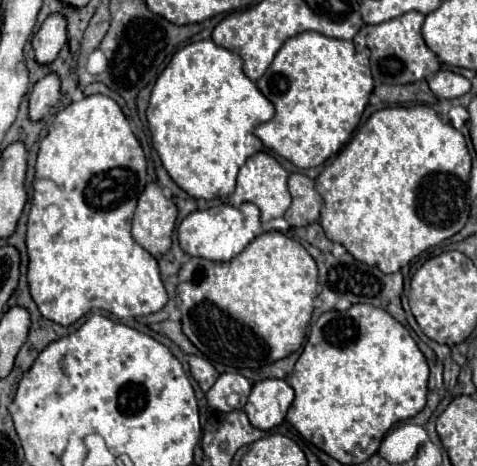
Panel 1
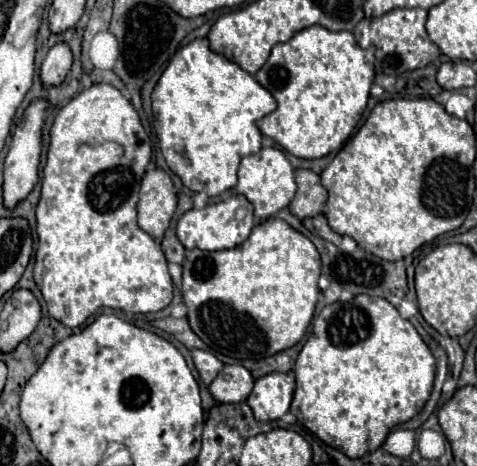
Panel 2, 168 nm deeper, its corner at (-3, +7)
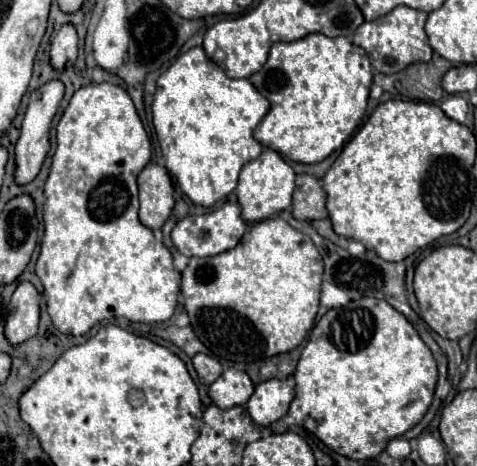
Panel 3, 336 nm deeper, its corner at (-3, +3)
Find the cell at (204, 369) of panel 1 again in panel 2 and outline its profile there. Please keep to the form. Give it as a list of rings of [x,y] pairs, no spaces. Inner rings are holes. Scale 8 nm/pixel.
[[[192,350],[192,360],[194,360],[194,366],[196,366],[198,374],[200,374],[200,380],[202,380],[206,386],[218,376],[218,372],[220,372],[222,366],[224,366],[216,355],[209,350]]]

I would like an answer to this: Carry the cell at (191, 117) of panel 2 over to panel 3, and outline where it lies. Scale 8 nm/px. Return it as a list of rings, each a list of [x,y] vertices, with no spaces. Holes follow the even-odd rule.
[[[190,48],[182,54],[156,82],[156,94],[152,104],[154,128],[162,154],[166,158],[168,172],[176,178],[180,190],[200,206],[214,206],[218,200],[226,198],[238,184],[238,174],[244,164],[260,156],[262,144],[254,140],[252,132],[258,122],[266,116],[270,102],[246,80],[228,78],[214,62],[210,62],[202,48]]]

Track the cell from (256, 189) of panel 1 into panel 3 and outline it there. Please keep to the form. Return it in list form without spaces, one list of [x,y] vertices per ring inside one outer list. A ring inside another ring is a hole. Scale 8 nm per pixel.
[[[264,148],[256,160],[248,162],[242,168],[240,178],[238,178],[236,196],[240,202],[240,208],[242,208],[242,218],[246,222],[258,222],[276,212],[290,208],[292,192],[294,192],[294,178],[296,178],[296,174],[289,163],[276,150]]]

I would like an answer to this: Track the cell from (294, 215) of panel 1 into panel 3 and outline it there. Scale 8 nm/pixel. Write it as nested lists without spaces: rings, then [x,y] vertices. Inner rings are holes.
[[[298,174],[296,176],[292,214],[296,220],[328,218],[326,192],[324,192],[320,180],[316,180],[310,174]]]

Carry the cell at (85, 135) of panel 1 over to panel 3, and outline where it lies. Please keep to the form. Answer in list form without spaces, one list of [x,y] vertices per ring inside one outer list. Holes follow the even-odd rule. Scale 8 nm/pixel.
[[[100,82],[100,84],[88,84],[82,86],[72,98],[70,104],[66,106],[66,110],[62,112],[62,118],[58,122],[56,128],[56,140],[58,140],[58,148],[52,156],[52,168],[44,186],[44,196],[46,196],[46,204],[44,204],[44,238],[42,238],[42,246],[40,246],[40,256],[36,260],[36,274],[40,276],[42,284],[44,284],[44,294],[48,300],[48,314],[52,318],[52,324],[70,336],[82,336],[86,332],[92,330],[92,326],[96,326],[102,320],[110,320],[110,316],[114,318],[126,318],[132,322],[144,322],[144,324],[152,324],[152,322],[166,322],[170,320],[170,316],[176,310],[178,304],[178,294],[180,294],[180,272],[174,270],[174,258],[172,252],[154,238],[152,230],[142,226],[138,220],[138,186],[136,186],[136,176],[140,174],[140,170],[148,164],[150,154],[152,154],[152,146],[148,140],[148,134],[142,126],[140,116],[136,114],[134,102],[128,96],[126,90],[122,90],[116,84],[108,84],[108,82]]]

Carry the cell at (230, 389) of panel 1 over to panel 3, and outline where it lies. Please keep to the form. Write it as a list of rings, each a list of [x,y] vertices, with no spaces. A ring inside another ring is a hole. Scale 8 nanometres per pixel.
[[[228,368],[222,376],[210,386],[208,394],[218,408],[232,408],[246,404],[254,392],[254,384],[246,372]]]

